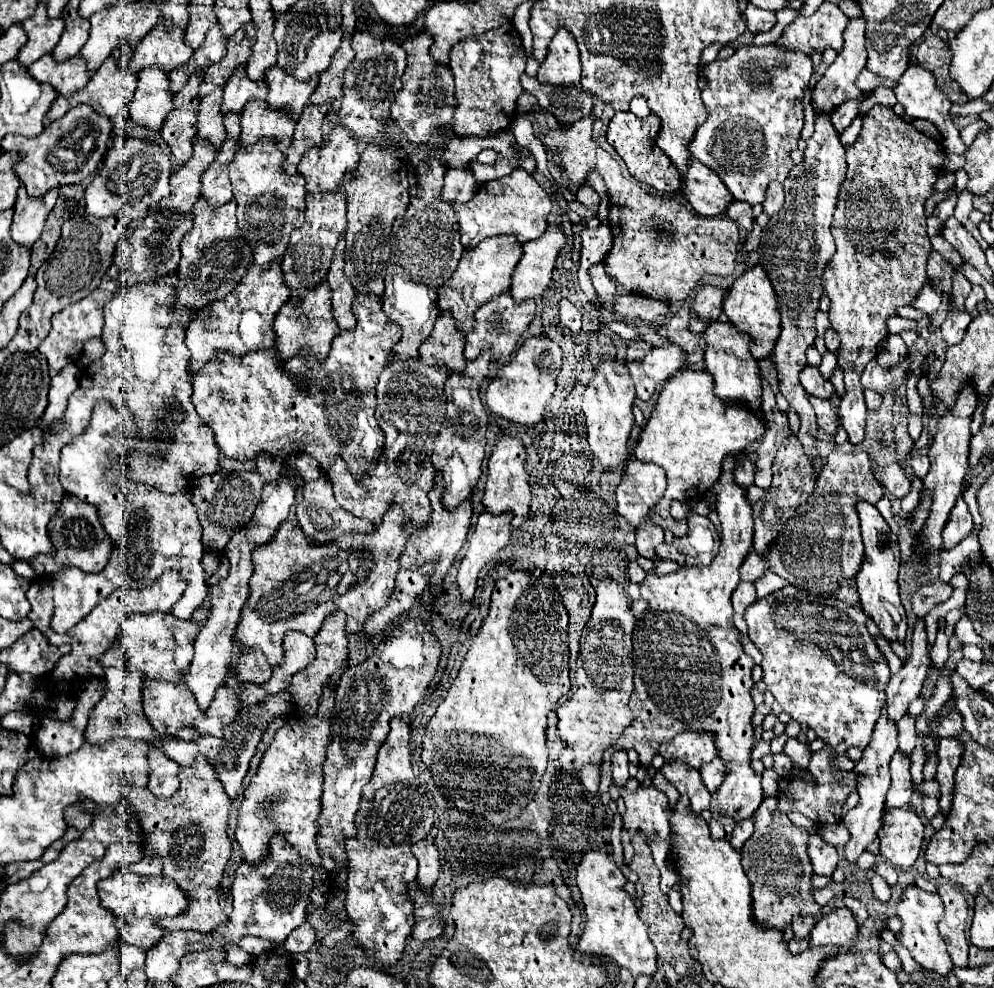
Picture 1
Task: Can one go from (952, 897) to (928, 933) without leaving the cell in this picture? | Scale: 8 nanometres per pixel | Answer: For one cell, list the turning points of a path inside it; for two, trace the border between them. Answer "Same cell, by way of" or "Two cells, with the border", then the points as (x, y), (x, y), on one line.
Two cells, with the border (937, 893), (942, 899), (945, 908), (944, 915), (938, 922), (937, 927), (942, 940), (946, 943), (954, 967)

